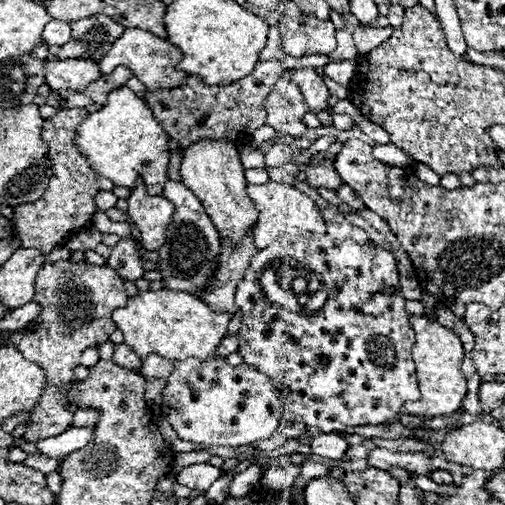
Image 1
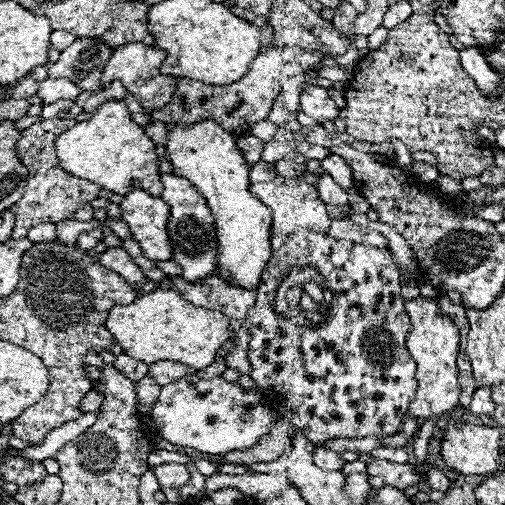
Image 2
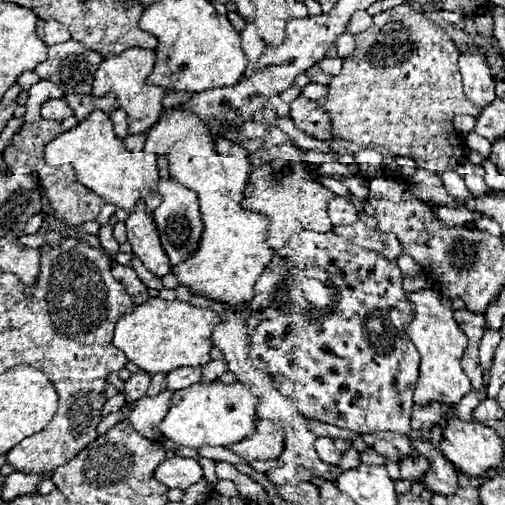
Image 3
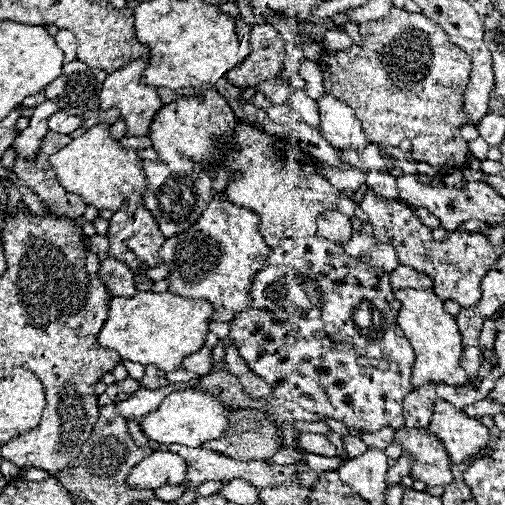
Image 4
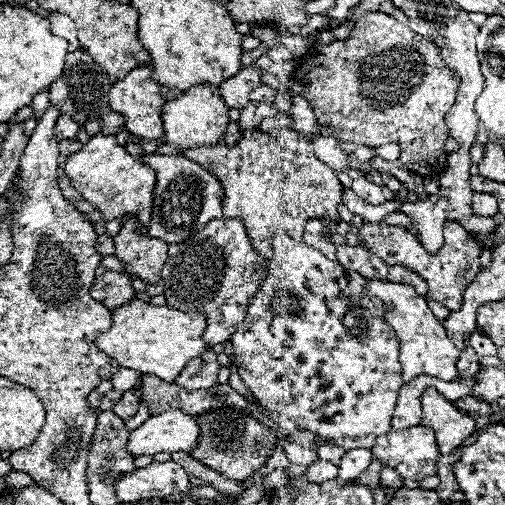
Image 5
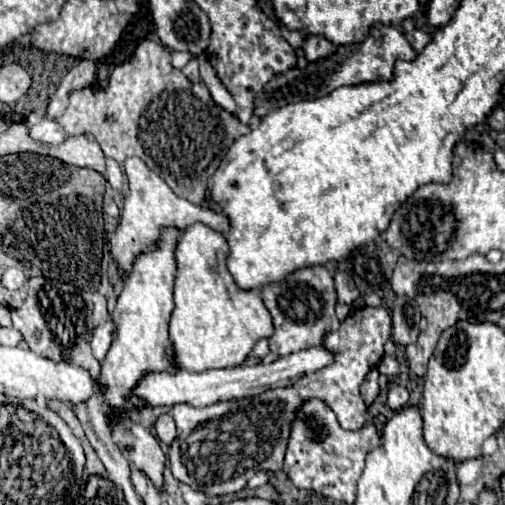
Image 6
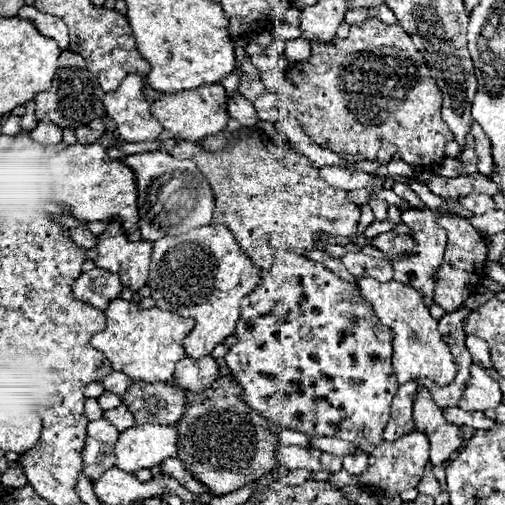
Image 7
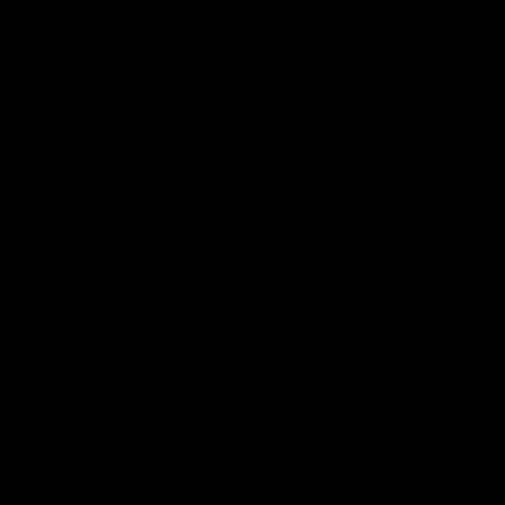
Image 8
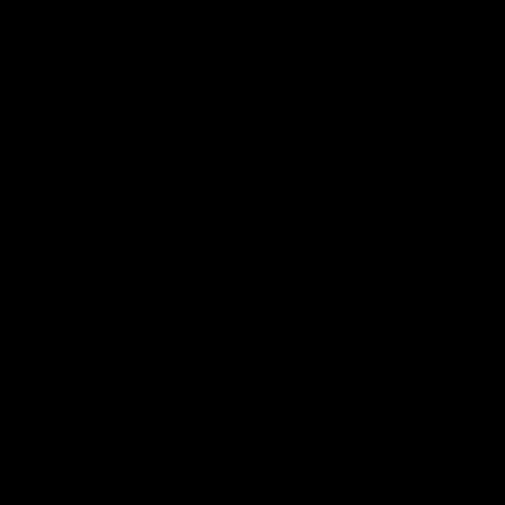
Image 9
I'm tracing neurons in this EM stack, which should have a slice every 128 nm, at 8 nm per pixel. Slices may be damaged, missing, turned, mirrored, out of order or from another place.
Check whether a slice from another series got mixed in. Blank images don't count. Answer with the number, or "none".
6

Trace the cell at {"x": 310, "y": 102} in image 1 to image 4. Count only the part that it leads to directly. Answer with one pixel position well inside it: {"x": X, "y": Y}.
{"x": 340, "y": 126}

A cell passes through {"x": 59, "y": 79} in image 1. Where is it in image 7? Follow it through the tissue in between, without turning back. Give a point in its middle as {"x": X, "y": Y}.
{"x": 19, "y": 291}

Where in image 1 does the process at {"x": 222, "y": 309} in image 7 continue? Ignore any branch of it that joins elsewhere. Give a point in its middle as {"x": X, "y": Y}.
{"x": 213, "y": 170}

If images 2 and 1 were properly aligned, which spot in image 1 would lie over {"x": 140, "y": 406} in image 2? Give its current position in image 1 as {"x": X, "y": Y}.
{"x": 150, "y": 411}

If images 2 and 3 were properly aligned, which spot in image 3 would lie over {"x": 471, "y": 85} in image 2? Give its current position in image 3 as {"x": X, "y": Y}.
{"x": 458, "y": 66}

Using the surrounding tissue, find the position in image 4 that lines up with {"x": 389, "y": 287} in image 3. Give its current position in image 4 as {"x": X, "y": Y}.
{"x": 384, "y": 287}

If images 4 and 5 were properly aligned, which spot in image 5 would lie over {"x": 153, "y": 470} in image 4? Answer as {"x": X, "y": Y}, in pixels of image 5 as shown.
{"x": 155, "y": 477}

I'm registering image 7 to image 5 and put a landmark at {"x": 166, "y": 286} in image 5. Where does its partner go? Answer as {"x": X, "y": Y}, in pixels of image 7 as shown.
{"x": 155, "y": 283}

